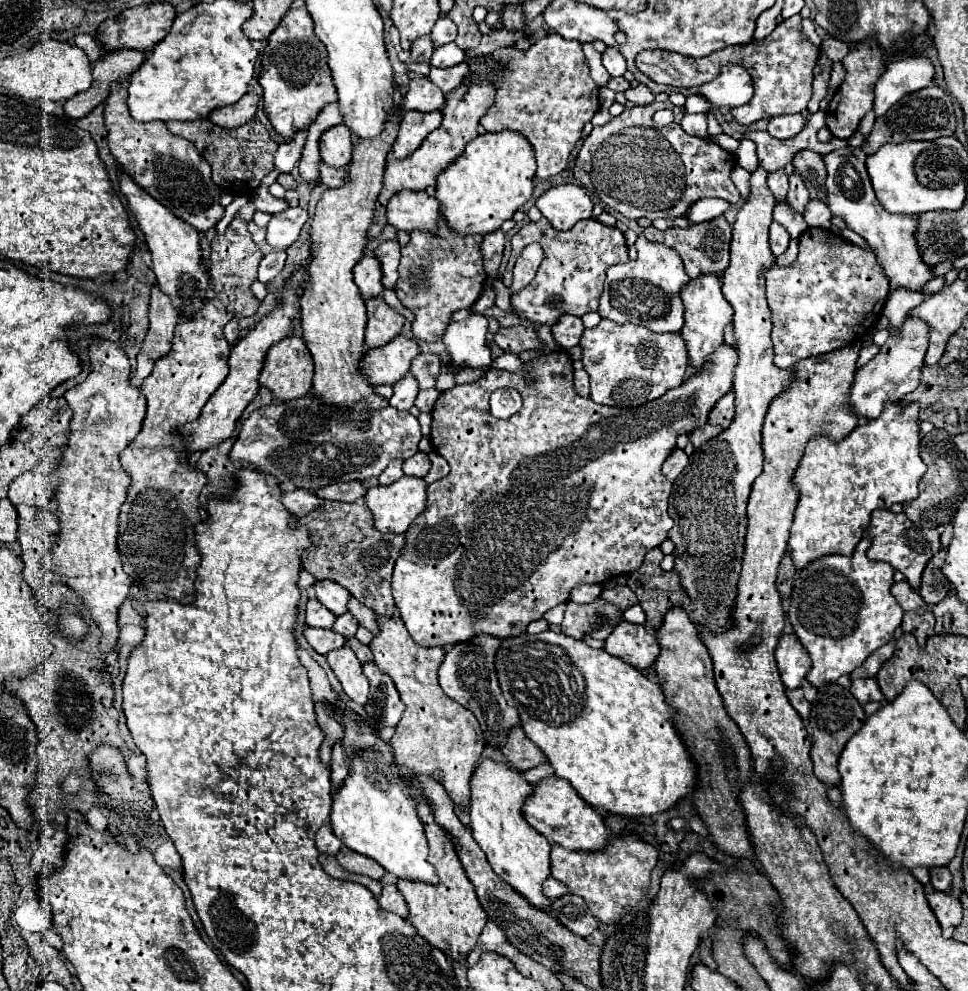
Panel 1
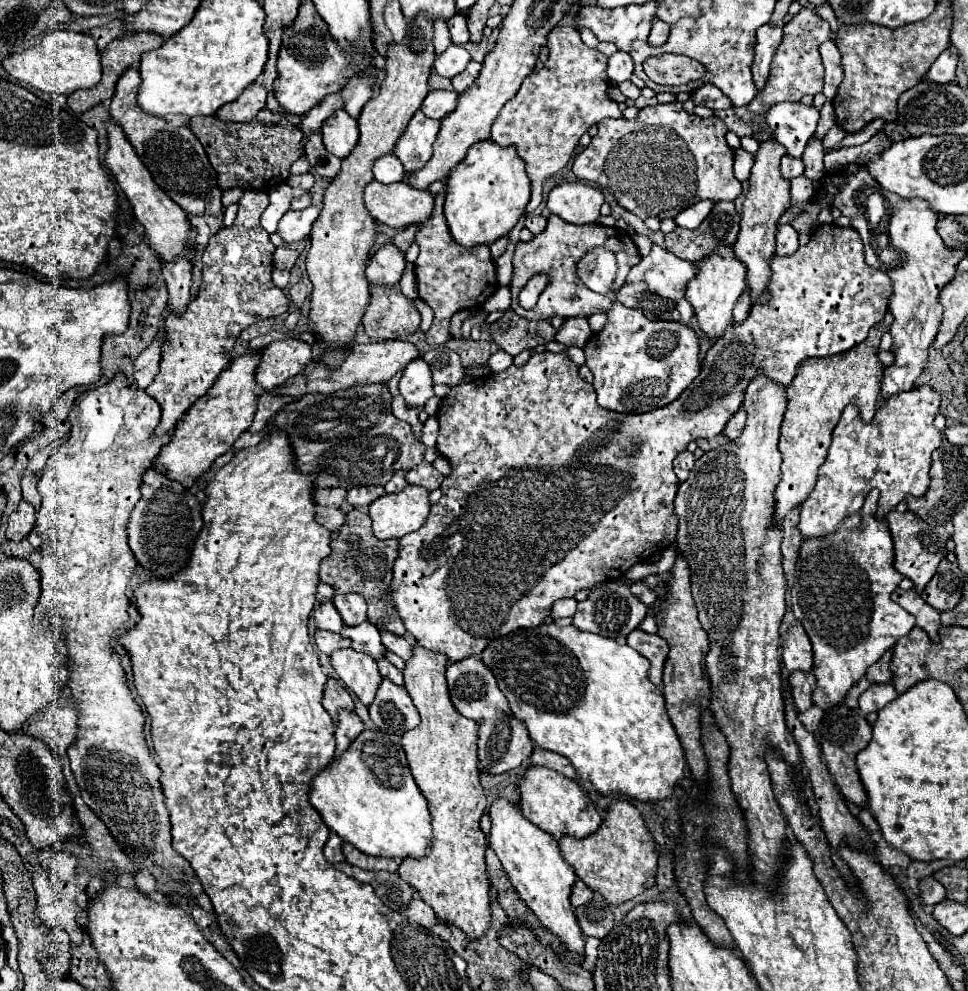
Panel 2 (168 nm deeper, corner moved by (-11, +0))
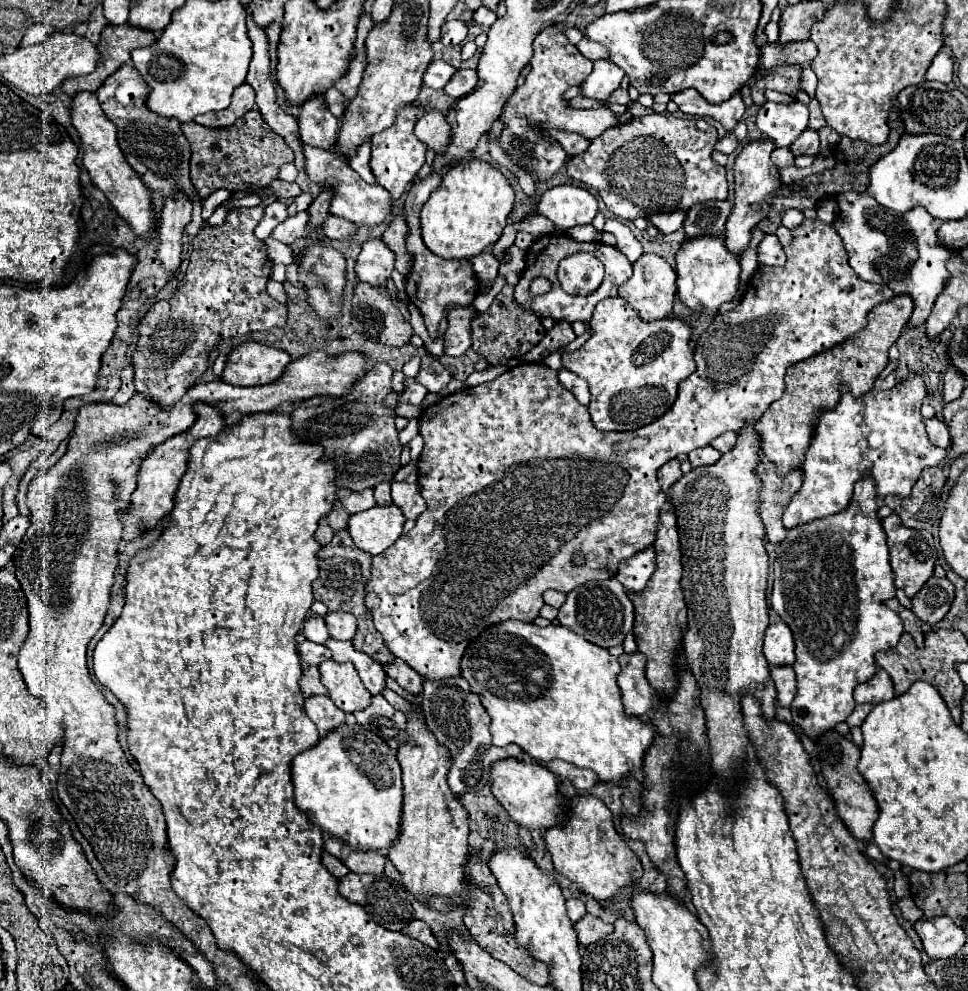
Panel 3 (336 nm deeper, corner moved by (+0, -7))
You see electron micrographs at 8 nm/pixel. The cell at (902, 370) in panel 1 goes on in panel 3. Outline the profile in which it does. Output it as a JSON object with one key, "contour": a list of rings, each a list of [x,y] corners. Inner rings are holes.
{"contour":[[[842,192],[842,196],[838,196],[838,206],[840,212],[834,220],[834,226],[844,242],[848,262],[854,272],[862,280],[886,284],[894,290],[894,294],[910,294],[914,298],[914,312],[906,328],[924,326],[934,300],[950,280],[946,260],[952,256],[952,252],[938,242],[934,218],[926,212],[924,206],[916,206],[906,214],[886,212],[886,208],[882,208],[866,192]],[[896,248],[898,254],[890,254]]]}

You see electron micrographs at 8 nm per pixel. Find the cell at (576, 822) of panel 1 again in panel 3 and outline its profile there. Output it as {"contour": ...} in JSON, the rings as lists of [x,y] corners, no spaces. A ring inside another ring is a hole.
{"contour":[[[506,758],[494,762],[494,766],[490,768],[490,788],[496,800],[506,808],[510,818],[520,826],[548,830],[562,820],[562,802],[554,774],[540,762],[528,764],[518,758]]]}

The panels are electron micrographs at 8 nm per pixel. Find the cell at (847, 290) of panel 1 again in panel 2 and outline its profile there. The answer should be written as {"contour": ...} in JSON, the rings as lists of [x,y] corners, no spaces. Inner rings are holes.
{"contour":[[[835,223],[817,225],[811,233],[811,241],[805,247],[799,247],[793,255],[787,255],[787,257],[775,255],[771,259],[771,271],[773,271],[771,283],[769,283],[771,299],[757,303],[751,309],[745,323],[729,327],[713,343],[713,347],[707,351],[707,355],[701,363],[701,373],[697,375],[693,385],[689,385],[689,389],[685,389],[685,393],[681,393],[681,397],[677,397],[673,403],[653,409],[649,413],[641,413],[641,415],[617,413],[617,411],[599,407],[595,401],[593,385],[585,383],[579,377],[579,365],[573,363],[567,353],[551,353],[551,351],[541,351],[541,353],[531,355],[531,359],[523,367],[511,365],[509,369],[505,369],[501,373],[491,373],[487,377],[479,377],[479,379],[473,379],[469,383],[463,383],[463,385],[457,385],[451,389],[451,393],[443,399],[443,403],[437,411],[437,419],[441,425],[439,437],[437,437],[437,449],[451,463],[453,473],[449,477],[445,477],[445,481],[441,485],[443,497],[435,505],[431,505],[427,525],[423,525],[419,531],[413,531],[413,533],[399,539],[401,549],[399,549],[395,567],[393,567],[393,583],[391,583],[391,597],[393,597],[395,607],[405,623],[405,629],[415,637],[415,641],[421,647],[437,651],[437,653],[445,653],[449,657],[449,661],[461,661],[469,655],[481,655],[481,651],[489,645],[489,633],[497,633],[497,637],[503,637],[503,635],[513,633],[517,629],[537,627],[551,613],[551,605],[557,599],[573,597],[579,589],[593,587],[599,581],[619,579],[625,575],[625,571],[631,565],[641,563],[647,557],[659,553],[661,547],[663,549],[671,547],[675,543],[675,533],[677,533],[677,515],[673,511],[673,499],[679,489],[679,479],[673,473],[671,463],[681,451],[687,449],[687,443],[697,441],[699,437],[711,439],[723,431],[729,417],[741,407],[743,393],[745,393],[749,381],[757,375],[757,371],[763,371],[769,379],[787,387],[793,381],[801,361],[805,361],[809,357],[837,355],[837,353],[843,353],[843,351],[859,345],[861,341],[867,339],[869,329],[875,323],[879,323],[883,319],[883,315],[887,313],[889,295],[891,295],[891,281],[885,273],[881,273],[865,263],[863,241],[861,241],[859,233],[853,231],[851,227],[843,229]]]}

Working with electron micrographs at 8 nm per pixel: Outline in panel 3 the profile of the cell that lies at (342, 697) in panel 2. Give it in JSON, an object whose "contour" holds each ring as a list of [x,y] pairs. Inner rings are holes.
{"contour":[[[308,666],[308,668],[302,672],[300,690],[302,690],[302,694],[304,694],[304,696],[312,696],[312,694],[326,694],[324,684],[320,682],[318,666]]]}

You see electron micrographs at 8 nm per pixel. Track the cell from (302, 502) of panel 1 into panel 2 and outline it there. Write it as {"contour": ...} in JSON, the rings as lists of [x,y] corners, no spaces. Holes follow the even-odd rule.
{"contour":[[[325,507],[325,509],[319,509],[319,511],[317,511],[315,521],[317,521],[319,525],[323,525],[325,529],[335,531],[335,529],[339,529],[339,527],[345,523],[345,515],[343,515],[339,509],[329,509],[329,507]]]}

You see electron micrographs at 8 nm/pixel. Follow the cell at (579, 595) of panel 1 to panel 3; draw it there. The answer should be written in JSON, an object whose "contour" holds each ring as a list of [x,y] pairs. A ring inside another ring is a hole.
{"contour":[[[547,590],[543,594],[544,602],[556,609],[559,609],[566,601],[566,594],[555,590]]]}

